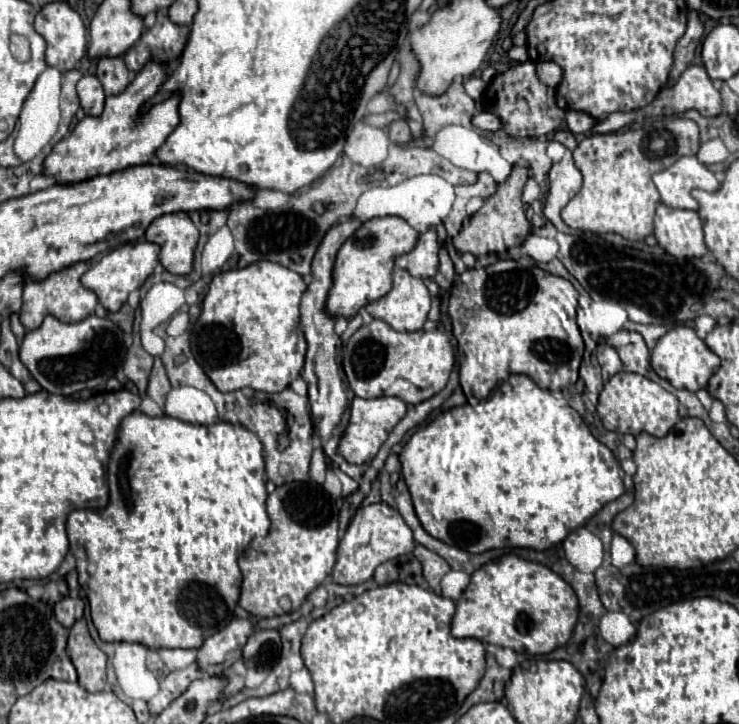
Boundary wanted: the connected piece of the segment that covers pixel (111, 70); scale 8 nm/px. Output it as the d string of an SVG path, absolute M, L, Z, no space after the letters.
M101 58L97 62L97 78L101 80L105 94L113 96L127 88L129 70L127 70L123 58Z

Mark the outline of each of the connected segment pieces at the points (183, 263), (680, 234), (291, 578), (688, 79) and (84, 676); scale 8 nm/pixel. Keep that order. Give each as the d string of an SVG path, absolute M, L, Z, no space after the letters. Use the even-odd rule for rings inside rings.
M185 212L155 218L145 232L145 240L161 246L159 262L171 274L189 274L193 270L193 252L199 230Z
M657 206L655 238L659 246L675 258L701 258L707 252L703 226L697 212Z
M313 480L277 486L277 490L267 498L267 512L271 518L267 538L253 540L239 558L239 568L243 574L239 604L255 618L281 616L281 596L289 596L293 610L297 610L331 574L339 546L339 514L333 498Z
M689 66L675 86L665 88L647 108L639 110L639 114L671 116L691 108L695 108L701 116L717 116L723 108L721 94L713 88L703 66Z
M79 620L69 630L67 656L79 674L79 684L89 692L101 692L105 688L105 666L107 656L93 642L87 622Z

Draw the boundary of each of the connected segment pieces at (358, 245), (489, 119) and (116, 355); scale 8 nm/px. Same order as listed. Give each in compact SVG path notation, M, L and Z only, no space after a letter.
M383 216L363 222L355 230L355 234L345 240L337 254L333 270L333 288L327 298L329 314L351 318L369 302L385 296L391 290L391 272L395 258L413 250L417 238L419 232L399 216Z
M477 112L473 118L471 118L471 124L481 128L481 130L489 130L489 132L495 132L501 128L501 120L489 112Z
M95 314L75 324L63 324L55 316L47 316L37 330L25 334L19 354L41 388L51 394L71 396L85 388L97 388L115 376L125 360L123 330L109 318Z

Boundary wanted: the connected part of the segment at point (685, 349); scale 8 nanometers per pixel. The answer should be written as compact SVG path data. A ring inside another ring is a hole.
M675 326L673 330L669 330L663 338L659 338L657 346L651 352L651 366L661 378L669 380L673 388L685 388L693 392L707 386L709 378L717 372L719 362L719 356L711 352L707 344L689 326Z

